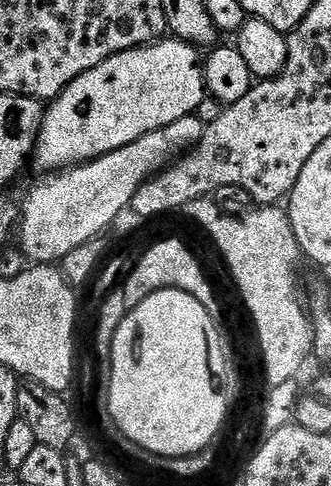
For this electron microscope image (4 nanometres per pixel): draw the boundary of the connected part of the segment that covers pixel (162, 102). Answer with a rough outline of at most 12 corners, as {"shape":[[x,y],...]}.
{"shape":[[163,39],[49,102],[33,164],[94,161],[206,96],[203,54]]}

